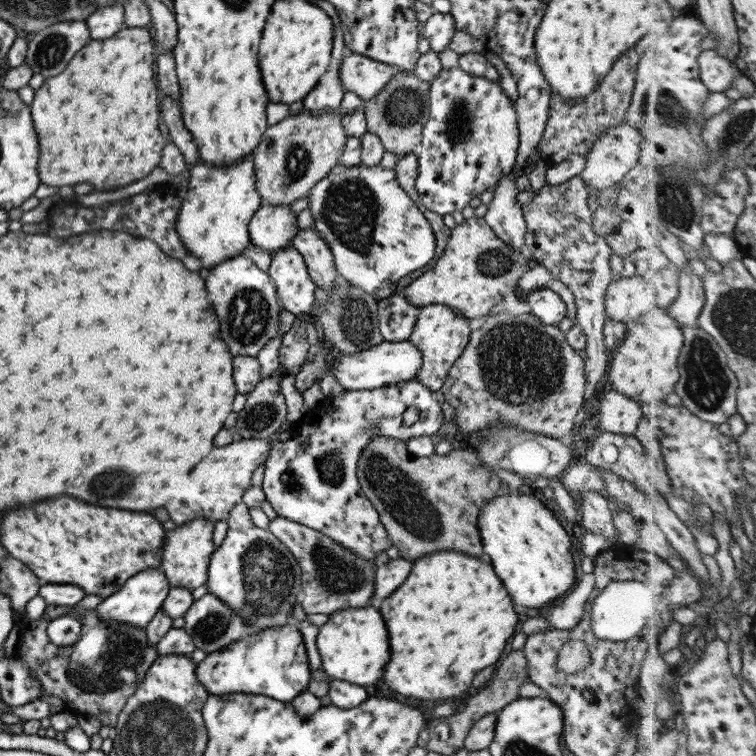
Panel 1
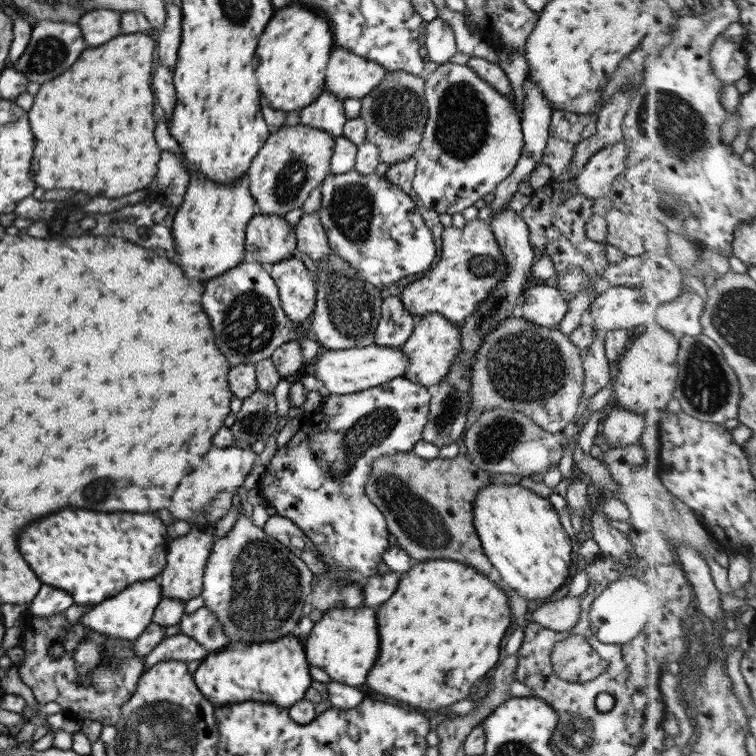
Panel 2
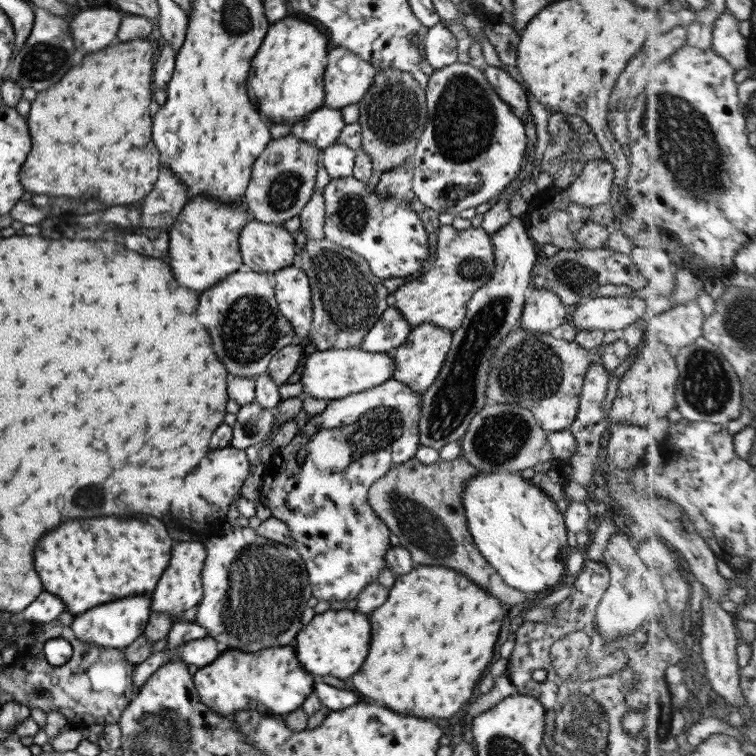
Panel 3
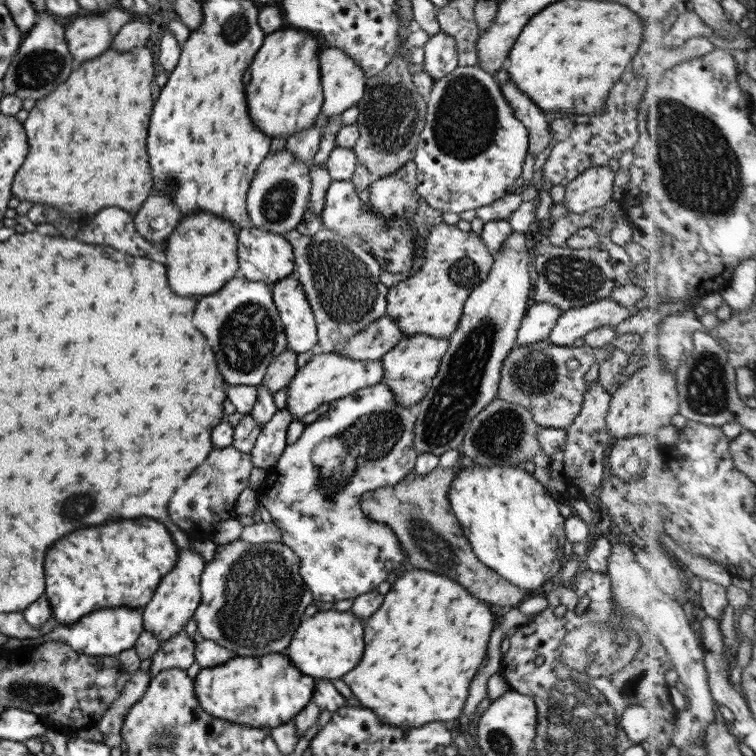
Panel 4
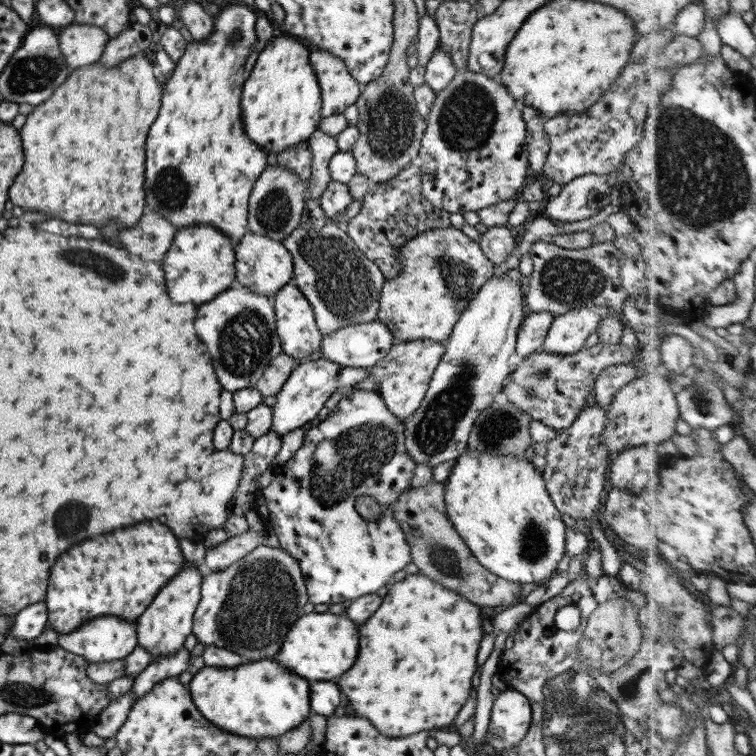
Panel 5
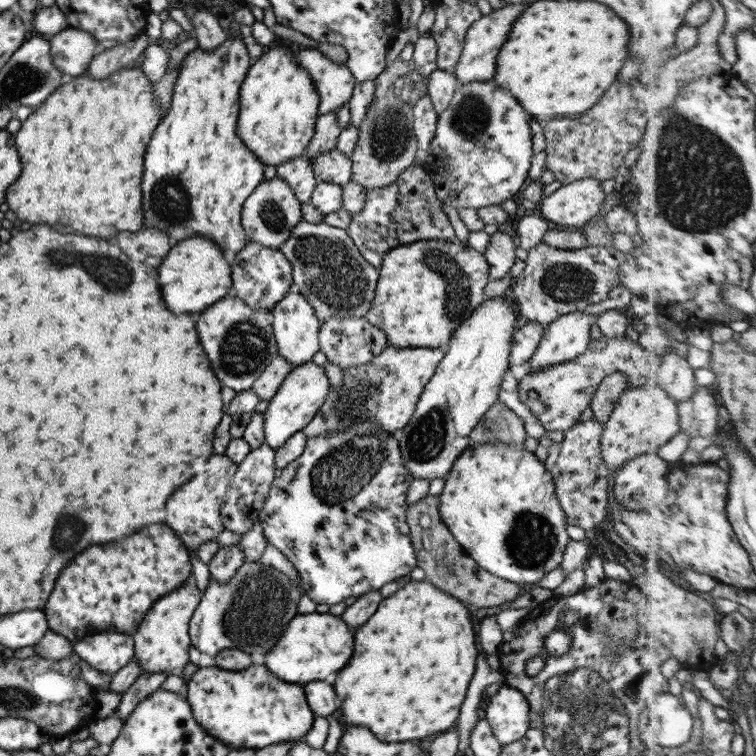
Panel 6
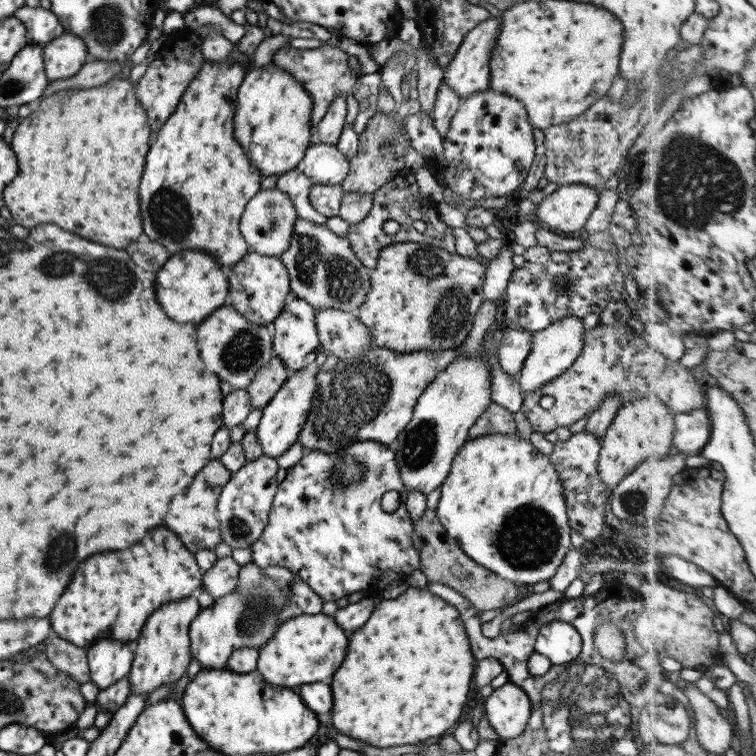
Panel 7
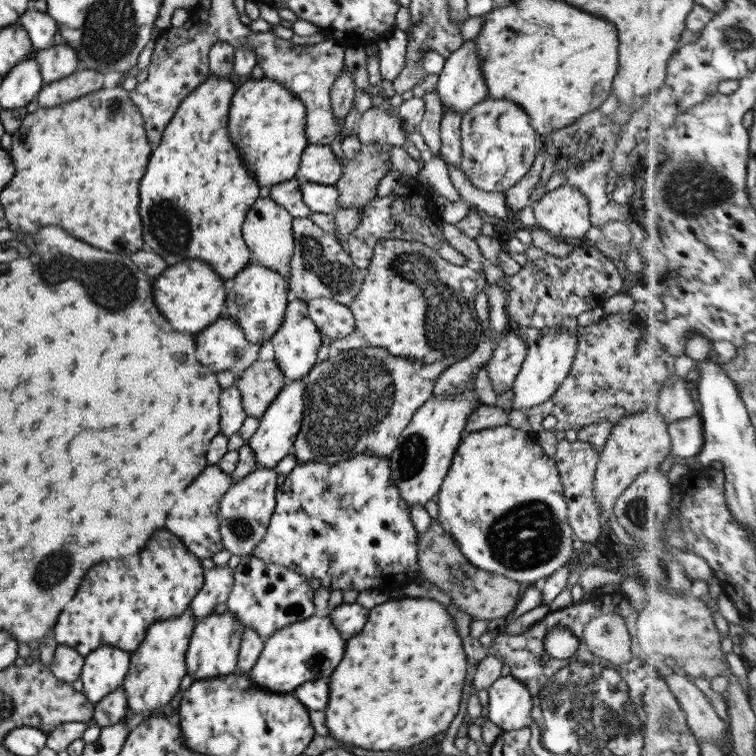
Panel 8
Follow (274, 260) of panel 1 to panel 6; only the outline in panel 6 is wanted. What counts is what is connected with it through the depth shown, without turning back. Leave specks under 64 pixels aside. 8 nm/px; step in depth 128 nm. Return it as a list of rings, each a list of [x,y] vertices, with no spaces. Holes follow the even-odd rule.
[[[290,289],[285,296],[271,310],[272,334],[280,358],[289,365],[297,366],[310,362],[313,354],[319,350],[318,332],[320,322],[314,315],[312,306],[298,292]]]

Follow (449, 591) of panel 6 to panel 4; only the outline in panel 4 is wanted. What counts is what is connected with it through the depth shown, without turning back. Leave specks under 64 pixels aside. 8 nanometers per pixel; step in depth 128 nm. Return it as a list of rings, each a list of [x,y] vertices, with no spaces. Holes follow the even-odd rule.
[[[462,458],[449,468],[441,468],[437,464],[425,476],[415,476],[415,472],[411,470],[391,488],[387,486],[364,492],[359,499],[359,508],[369,520],[383,523],[391,529],[413,568],[435,574],[439,572],[439,576],[455,580],[467,592],[471,592],[471,596],[475,596],[477,600],[485,600],[487,604],[517,607],[527,592],[501,579],[479,563],[449,506],[447,491],[451,481],[457,471],[467,464]]]

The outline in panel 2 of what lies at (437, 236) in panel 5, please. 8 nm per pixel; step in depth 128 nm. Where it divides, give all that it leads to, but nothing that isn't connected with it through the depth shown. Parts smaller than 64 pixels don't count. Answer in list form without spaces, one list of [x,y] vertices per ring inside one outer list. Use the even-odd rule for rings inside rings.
[[[475,218],[465,222],[463,228],[445,227],[441,242],[439,261],[427,274],[407,284],[399,297],[403,308],[416,319],[439,312],[447,322],[461,324],[475,311],[475,305],[507,275],[507,262],[499,252],[487,221]]]

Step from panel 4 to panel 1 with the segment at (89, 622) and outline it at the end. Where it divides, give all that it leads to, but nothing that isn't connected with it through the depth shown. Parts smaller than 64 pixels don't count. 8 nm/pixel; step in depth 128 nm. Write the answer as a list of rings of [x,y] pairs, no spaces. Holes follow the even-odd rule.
[[[147,569],[131,576],[118,592],[107,596],[94,610],[99,620],[113,620],[123,622],[123,625],[144,629],[148,622],[160,610],[163,600],[170,590],[169,584],[160,569]]]

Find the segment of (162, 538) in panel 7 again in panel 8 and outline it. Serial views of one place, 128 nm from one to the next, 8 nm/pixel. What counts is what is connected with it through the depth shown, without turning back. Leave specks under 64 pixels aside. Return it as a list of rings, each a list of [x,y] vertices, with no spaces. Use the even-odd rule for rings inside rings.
[[[161,528],[157,530],[157,538],[151,538],[139,554],[107,560],[107,564],[99,562],[87,570],[77,594],[55,620],[51,631],[53,638],[57,644],[73,648],[83,657],[99,646],[133,652],[151,624],[188,610],[193,596],[202,586],[202,572],[200,559],[176,536]]]

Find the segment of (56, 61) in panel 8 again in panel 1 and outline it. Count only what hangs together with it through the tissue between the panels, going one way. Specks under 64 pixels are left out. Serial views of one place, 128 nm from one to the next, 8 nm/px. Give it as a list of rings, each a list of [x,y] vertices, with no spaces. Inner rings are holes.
[[[121,3],[96,8],[84,18],[91,40],[105,40],[123,29],[124,8]]]

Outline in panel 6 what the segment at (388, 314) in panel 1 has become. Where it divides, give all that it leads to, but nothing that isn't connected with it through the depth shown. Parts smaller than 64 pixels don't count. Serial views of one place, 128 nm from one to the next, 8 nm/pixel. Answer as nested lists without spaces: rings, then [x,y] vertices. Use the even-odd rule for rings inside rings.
[[[331,316],[320,323],[318,332],[319,350],[327,358],[326,362],[343,367],[362,366],[379,355],[386,347],[385,334],[363,317],[341,318]]]

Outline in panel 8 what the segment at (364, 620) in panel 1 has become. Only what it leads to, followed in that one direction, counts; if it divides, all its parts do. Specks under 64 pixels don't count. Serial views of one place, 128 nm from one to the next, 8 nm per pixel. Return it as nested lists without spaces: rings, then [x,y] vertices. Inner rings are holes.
[[[313,614],[271,634],[247,674],[260,689],[270,693],[291,693],[307,680],[327,678],[341,660],[343,644],[343,638],[339,638],[339,632],[332,626],[327,614]]]

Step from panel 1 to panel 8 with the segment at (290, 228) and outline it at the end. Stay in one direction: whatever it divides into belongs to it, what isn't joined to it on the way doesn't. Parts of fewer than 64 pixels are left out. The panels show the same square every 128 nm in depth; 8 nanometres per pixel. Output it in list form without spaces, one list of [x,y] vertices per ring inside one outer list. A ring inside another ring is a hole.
[[[248,263],[242,271],[235,274],[231,288],[227,290],[221,315],[223,318],[235,320],[235,324],[243,330],[245,340],[251,344],[263,344],[279,328],[285,314],[288,300],[288,282],[283,280],[279,272],[265,268],[261,264]]]

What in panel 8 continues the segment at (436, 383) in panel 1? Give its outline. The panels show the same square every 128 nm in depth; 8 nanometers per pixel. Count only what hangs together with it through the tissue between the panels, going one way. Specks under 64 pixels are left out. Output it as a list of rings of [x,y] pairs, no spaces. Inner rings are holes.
[[[379,347],[332,352],[331,356],[315,364],[303,378],[300,378],[303,382],[303,416],[291,450],[295,460],[301,464],[319,461],[331,465],[341,460],[349,460],[351,456],[359,455],[361,452],[367,452],[369,456],[377,458],[388,458],[397,444],[399,433],[407,426],[413,412],[432,396],[433,383],[437,376],[441,375],[445,367],[457,362],[471,349],[462,354],[445,356],[443,361],[429,365],[391,356],[384,348]]]

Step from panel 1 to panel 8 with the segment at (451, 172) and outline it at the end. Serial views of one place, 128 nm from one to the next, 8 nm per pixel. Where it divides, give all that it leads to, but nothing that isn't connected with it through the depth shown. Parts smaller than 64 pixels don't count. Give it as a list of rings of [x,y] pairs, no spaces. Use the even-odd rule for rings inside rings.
[[[487,98],[475,107],[471,107],[460,118],[461,159],[459,168],[473,187],[487,192],[503,193],[515,185],[529,170],[539,150],[539,135],[530,126],[529,118],[522,108],[507,100],[492,100]]]

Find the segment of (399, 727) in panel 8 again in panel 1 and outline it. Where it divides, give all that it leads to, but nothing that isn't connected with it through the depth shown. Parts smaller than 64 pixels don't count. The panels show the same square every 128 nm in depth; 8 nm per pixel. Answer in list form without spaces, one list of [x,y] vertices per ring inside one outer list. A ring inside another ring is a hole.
[[[433,552],[415,560],[405,582],[381,602],[379,614],[383,616],[391,648],[391,658],[381,676],[383,684],[407,699],[435,702],[461,696],[479,670],[497,662],[505,648],[505,640],[513,636],[517,626],[511,598],[491,566],[461,552]]]

